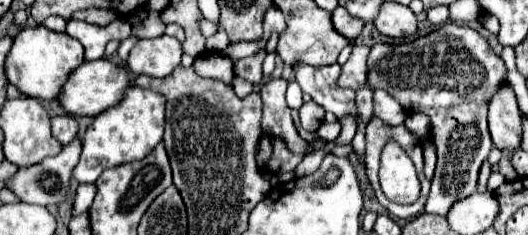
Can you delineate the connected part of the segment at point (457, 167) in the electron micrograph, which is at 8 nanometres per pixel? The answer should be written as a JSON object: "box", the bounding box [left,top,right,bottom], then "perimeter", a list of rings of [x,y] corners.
{"box":[368,21,506,217],"perimeter":[[[448,21],[440,29],[432,31],[430,35],[414,39],[404,45],[378,43],[372,47],[370,57],[368,57],[370,89],[376,89],[376,87],[386,89],[408,113],[424,113],[430,117],[430,133],[436,145],[438,165],[432,179],[428,203],[424,207],[426,213],[446,217],[454,201],[460,201],[462,197],[468,197],[470,193],[476,191],[478,169],[490,153],[490,135],[486,129],[488,101],[492,93],[504,83],[504,79],[506,79],[506,67],[502,59],[492,51],[488,41],[478,31],[466,25],[458,25],[454,21]]]}

